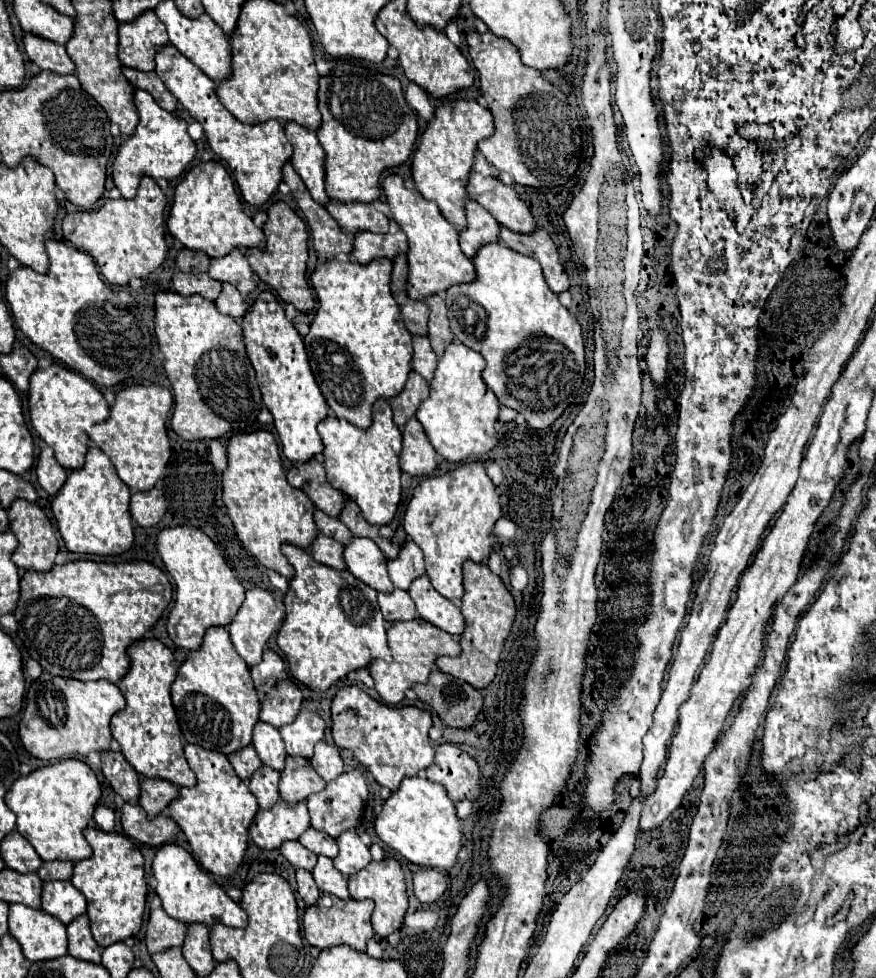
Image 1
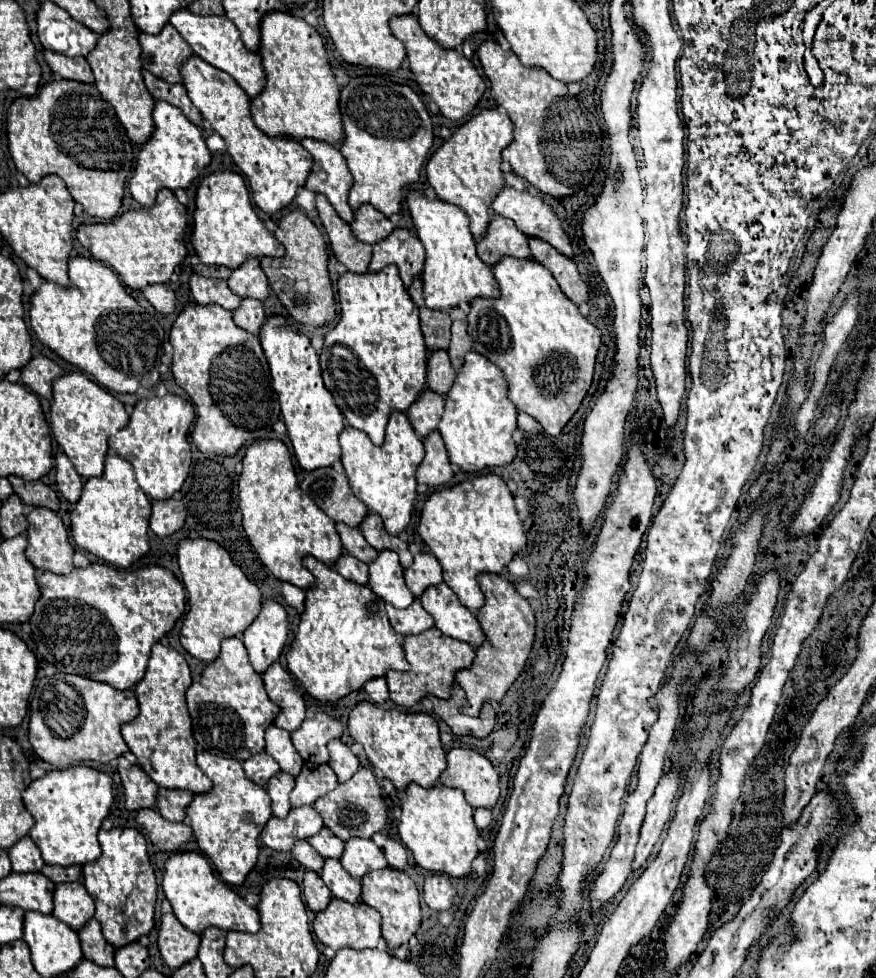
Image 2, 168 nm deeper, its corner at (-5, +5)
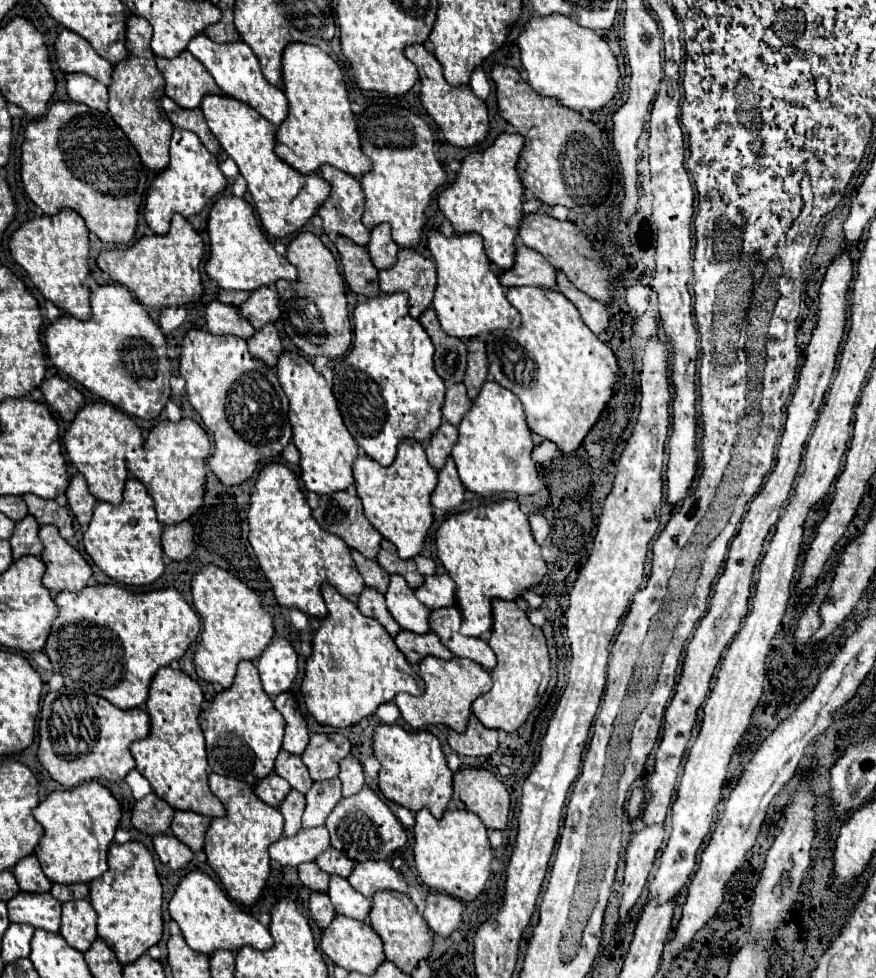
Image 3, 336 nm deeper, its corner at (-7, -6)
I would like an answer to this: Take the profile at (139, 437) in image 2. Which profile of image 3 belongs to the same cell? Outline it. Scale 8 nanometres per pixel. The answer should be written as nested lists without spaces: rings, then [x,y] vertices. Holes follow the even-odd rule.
[[[183,419],[179,423],[161,421],[151,429],[145,447],[127,449],[127,469],[131,477],[139,479],[149,495],[155,501],[157,519],[163,525],[177,525],[193,517],[201,505],[205,495],[205,459],[211,455],[209,435],[203,431],[199,423],[193,419]]]

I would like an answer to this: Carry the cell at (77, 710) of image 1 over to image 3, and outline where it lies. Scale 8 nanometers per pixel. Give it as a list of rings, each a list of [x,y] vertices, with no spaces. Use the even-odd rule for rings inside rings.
[[[63,687],[61,691],[51,691],[43,699],[41,713],[39,713],[39,749],[37,759],[47,769],[47,773],[61,783],[65,789],[77,787],[85,781],[95,779],[107,779],[107,781],[123,781],[131,769],[135,769],[133,755],[129,751],[129,745],[137,739],[147,737],[151,731],[151,719],[145,709],[117,709],[107,699],[97,695],[85,695],[83,691],[71,691],[69,687]]]

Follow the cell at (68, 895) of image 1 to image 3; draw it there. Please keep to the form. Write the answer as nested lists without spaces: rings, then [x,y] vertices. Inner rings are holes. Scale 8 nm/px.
[[[67,901],[63,903],[61,935],[63,939],[85,953],[97,939],[97,913],[89,901]]]

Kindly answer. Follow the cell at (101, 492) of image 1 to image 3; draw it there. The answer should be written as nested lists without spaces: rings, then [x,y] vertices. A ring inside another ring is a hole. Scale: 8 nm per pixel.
[[[129,479],[123,493],[121,505],[97,503],[89,529],[83,535],[83,545],[95,565],[111,579],[123,585],[151,585],[165,571],[163,547],[161,547],[163,525],[157,521],[155,507],[147,495],[147,487],[137,479]]]

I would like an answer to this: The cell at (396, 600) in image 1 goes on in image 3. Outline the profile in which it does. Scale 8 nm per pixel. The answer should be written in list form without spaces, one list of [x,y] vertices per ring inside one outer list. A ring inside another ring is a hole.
[[[401,631],[395,637],[395,645],[405,655],[405,659],[409,659],[411,665],[419,665],[429,655],[439,659],[453,659],[453,653],[439,641],[435,633],[415,635],[411,631]]]

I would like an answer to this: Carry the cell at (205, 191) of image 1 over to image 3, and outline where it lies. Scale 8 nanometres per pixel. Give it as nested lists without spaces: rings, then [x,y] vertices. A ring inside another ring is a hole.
[[[221,197],[209,215],[207,223],[209,231],[209,243],[211,243],[211,255],[205,265],[207,275],[217,281],[219,287],[229,291],[255,291],[259,287],[275,285],[275,281],[295,281],[297,269],[281,257],[273,245],[269,243],[267,235],[255,221],[253,207],[239,197]]]

